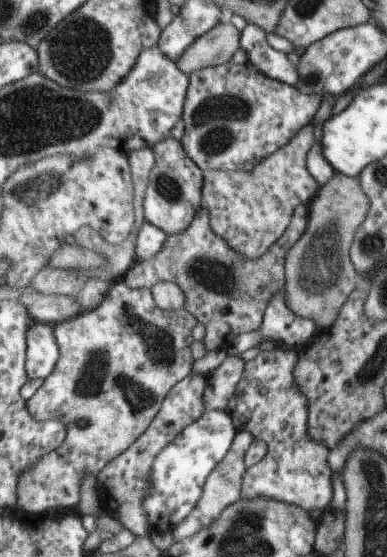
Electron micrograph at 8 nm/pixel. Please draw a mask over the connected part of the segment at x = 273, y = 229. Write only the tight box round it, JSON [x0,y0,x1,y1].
[200,98,337,260]

